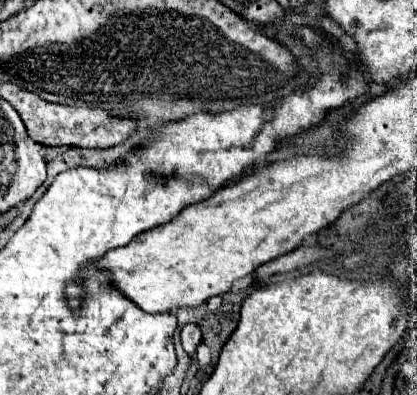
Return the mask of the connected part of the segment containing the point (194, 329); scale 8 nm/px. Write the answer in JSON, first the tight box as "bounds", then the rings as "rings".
{"bounds":[182,324,202,356],"rings":[[[186,324],[182,328],[182,348],[186,350],[186,354],[192,356],[200,342],[202,342],[202,332],[200,332],[198,324]]]}

